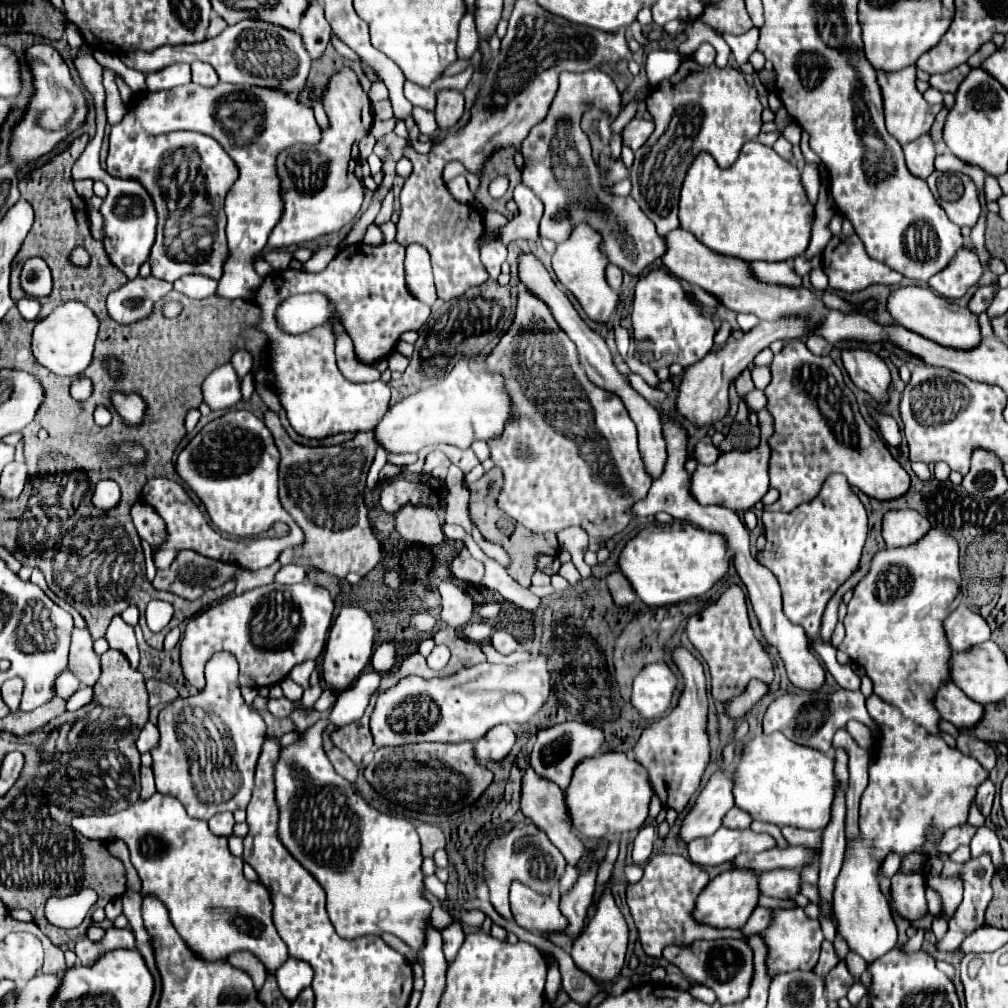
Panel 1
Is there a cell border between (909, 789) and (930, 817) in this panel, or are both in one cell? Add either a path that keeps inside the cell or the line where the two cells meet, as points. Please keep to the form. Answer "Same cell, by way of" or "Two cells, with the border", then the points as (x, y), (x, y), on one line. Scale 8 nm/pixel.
Same cell, by way of (914, 808)

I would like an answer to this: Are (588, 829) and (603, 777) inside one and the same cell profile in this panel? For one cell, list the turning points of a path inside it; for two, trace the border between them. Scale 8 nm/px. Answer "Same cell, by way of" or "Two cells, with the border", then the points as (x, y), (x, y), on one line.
Same cell, by way of (600, 803)

